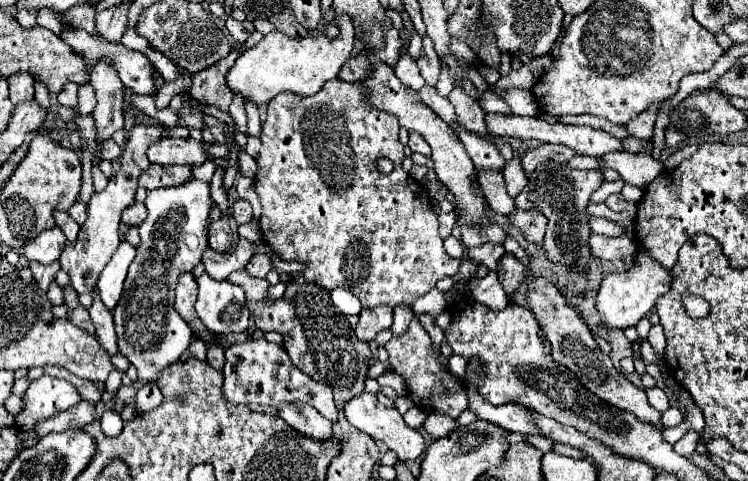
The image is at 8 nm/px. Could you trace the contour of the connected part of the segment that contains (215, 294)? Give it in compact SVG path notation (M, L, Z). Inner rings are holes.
M208 274L196 278L200 292L196 300L196 314L204 328L212 334L244 332L248 328L246 294L240 286L228 280L214 280Z

